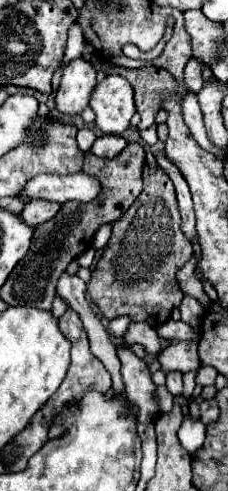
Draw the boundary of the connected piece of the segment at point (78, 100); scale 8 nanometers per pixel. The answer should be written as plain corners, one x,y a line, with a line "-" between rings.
74,58
66,66
62,66
62,80
56,94
56,108
64,114
76,116
80,114
90,100
90,92
96,86
96,68
92,62

